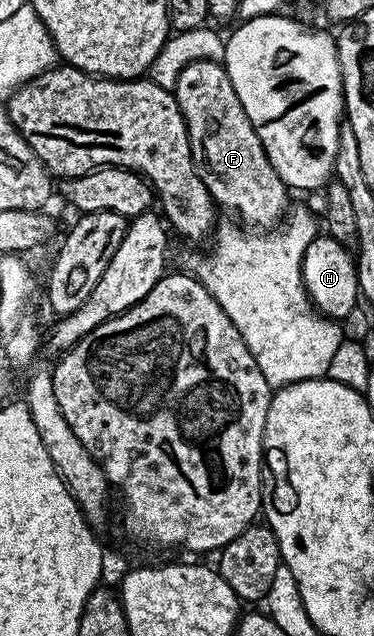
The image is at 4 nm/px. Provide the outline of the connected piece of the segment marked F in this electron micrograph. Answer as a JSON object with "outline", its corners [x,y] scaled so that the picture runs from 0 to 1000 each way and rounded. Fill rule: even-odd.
{"outline":[[[586,94],[511,97],[500,110],[479,116],[468,149],[500,198],[516,253],[572,322],[626,333],[647,354],[676,362],[719,362],[749,354],[775,325],[775,297],[746,280],[735,261],[725,261],[703,223],[693,223],[693,211],[682,211],[682,198],[671,198],[671,186],[660,186],[660,173],[650,173],[650,160],[639,160],[639,148],[628,148],[628,135],[618,135],[599,99]]]}

